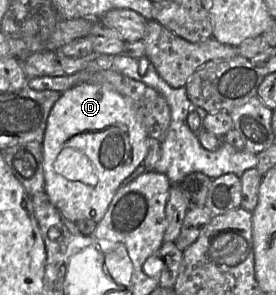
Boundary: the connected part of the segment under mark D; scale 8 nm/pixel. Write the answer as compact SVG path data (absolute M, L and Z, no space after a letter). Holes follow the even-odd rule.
M80 83L64 91L50 111L42 141L44 191L51 203L73 223L86 219L100 222L124 180L142 165L148 137L130 104L113 88ZM64 148L75 148L89 158L98 177L95 186L68 180L55 172L54 162Z

